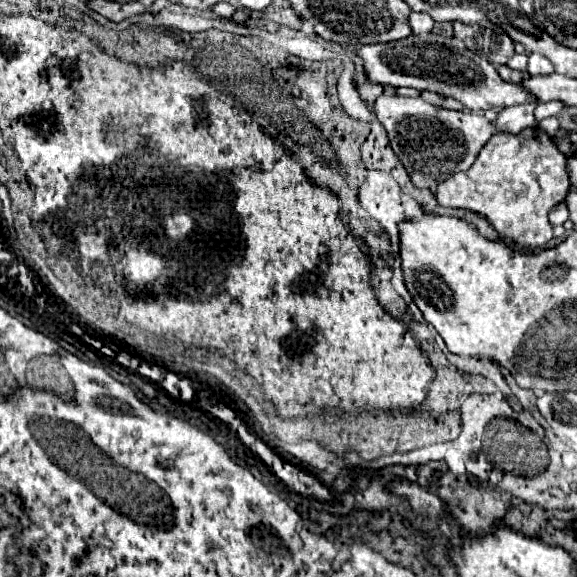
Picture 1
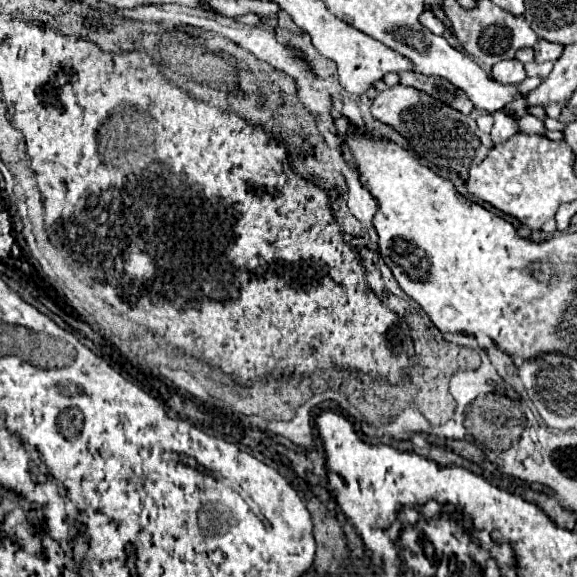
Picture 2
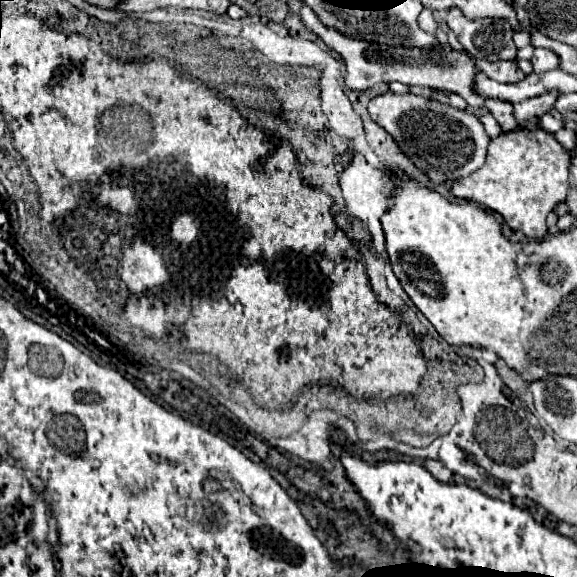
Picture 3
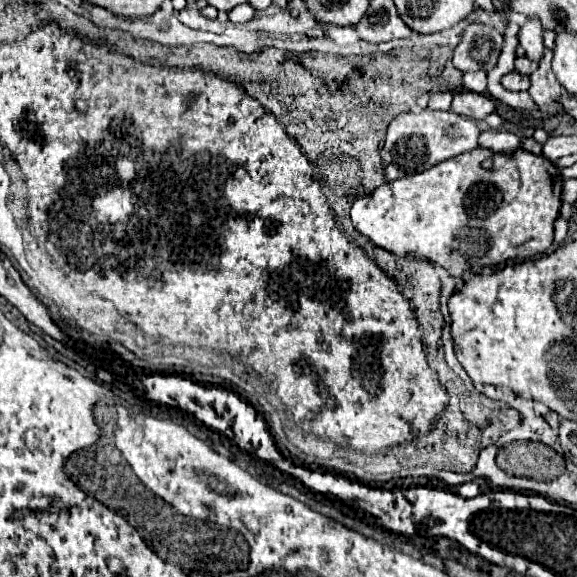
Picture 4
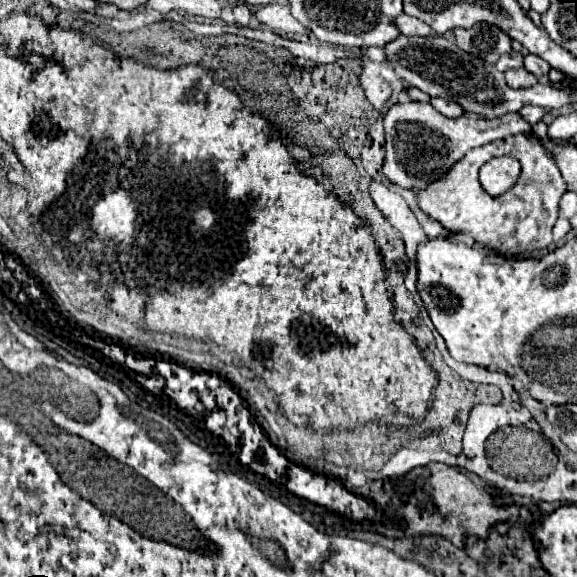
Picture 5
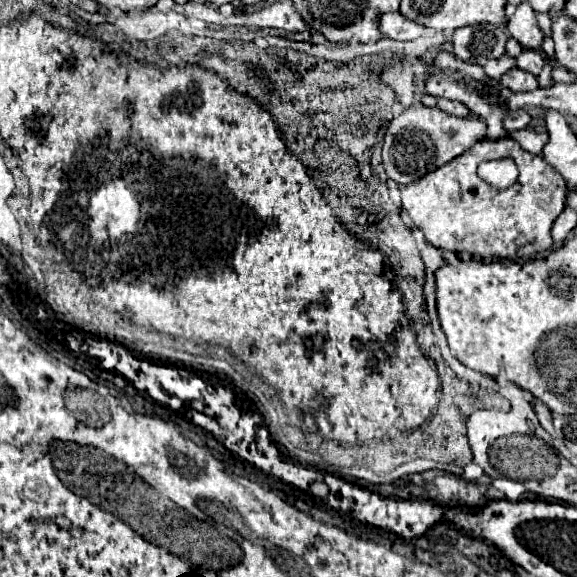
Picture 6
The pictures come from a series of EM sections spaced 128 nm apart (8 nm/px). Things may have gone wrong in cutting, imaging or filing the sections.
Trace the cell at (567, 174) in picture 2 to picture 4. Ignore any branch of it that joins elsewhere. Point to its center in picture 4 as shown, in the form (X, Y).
(457, 215)

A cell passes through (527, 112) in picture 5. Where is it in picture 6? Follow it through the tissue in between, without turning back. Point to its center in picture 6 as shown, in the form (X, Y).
(520, 120)

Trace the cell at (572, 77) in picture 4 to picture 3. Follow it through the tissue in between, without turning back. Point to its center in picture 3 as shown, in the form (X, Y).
(558, 2)

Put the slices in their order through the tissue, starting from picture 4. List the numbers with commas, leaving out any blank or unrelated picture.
4, 6, 5, 1, 3, 2

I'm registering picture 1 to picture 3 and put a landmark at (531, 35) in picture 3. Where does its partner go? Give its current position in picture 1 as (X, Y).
(531, 35)

